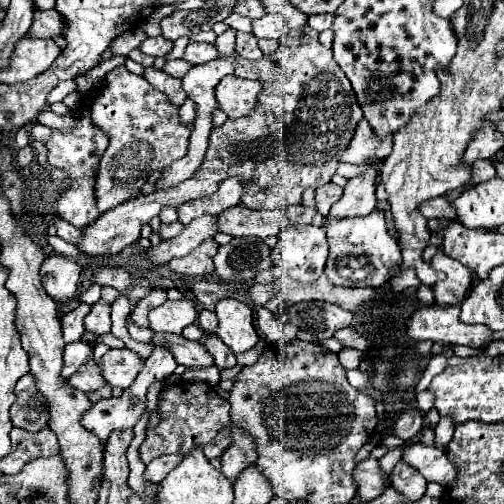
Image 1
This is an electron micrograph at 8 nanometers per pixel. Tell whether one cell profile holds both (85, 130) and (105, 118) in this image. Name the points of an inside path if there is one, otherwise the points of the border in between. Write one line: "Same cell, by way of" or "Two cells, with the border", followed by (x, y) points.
Two cells, with the border (95, 95), (91, 106), (92, 121), (109, 135), (108, 148), (104, 151), (97, 170), (95, 194), (97, 197), (96, 207), (99, 209)

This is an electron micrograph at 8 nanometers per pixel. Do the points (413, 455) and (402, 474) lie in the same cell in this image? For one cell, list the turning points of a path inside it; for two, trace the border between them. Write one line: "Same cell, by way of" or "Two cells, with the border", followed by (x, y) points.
Two cells, with the border (402, 458), (410, 467), (414, 467), (416, 471), (419, 471), (420, 475), (422, 475), (422, 477), (424, 477), (424, 479), (426, 479), (427, 482)

